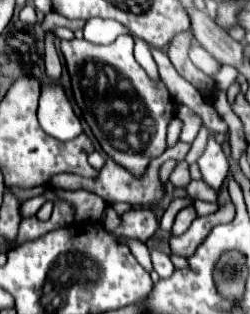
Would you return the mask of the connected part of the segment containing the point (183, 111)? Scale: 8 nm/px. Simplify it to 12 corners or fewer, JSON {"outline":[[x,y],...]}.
{"outline":[[179,105],[177,117],[183,121],[181,141],[193,143],[201,117],[189,107]]}

